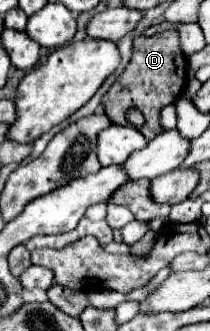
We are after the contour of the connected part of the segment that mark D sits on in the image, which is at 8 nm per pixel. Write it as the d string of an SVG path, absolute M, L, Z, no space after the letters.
M166 30L164 34L156 34L152 38L148 36L136 36L134 38L134 54L130 64L124 68L122 78L112 84L112 88L104 94L102 106L110 120L114 124L130 124L126 118L126 112L132 108L138 108L146 122L144 126L138 126L138 130L148 138L156 138L164 128L160 128L160 112L164 106L172 104L174 98L182 94L186 86L186 56L180 48L180 36L176 30Z

